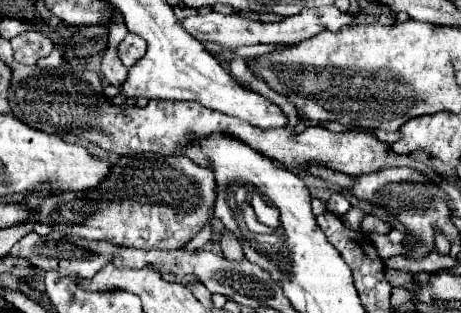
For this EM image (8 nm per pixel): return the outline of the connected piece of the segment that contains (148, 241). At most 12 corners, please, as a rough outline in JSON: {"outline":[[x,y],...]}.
{"outline":[[120,156],[94,190],[46,198],[52,230],[180,250],[208,224],[214,174]]}

